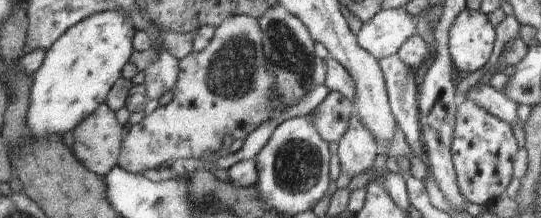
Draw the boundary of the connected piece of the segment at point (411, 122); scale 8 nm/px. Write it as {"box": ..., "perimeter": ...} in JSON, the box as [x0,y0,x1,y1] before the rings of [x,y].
{"box":[378,55,425,156],"perimeter":[[[389,55],[378,60],[384,76],[388,101],[396,124],[405,133],[410,150],[415,156],[425,152],[421,138],[418,109],[418,89],[415,70],[407,66],[399,55]]]}

